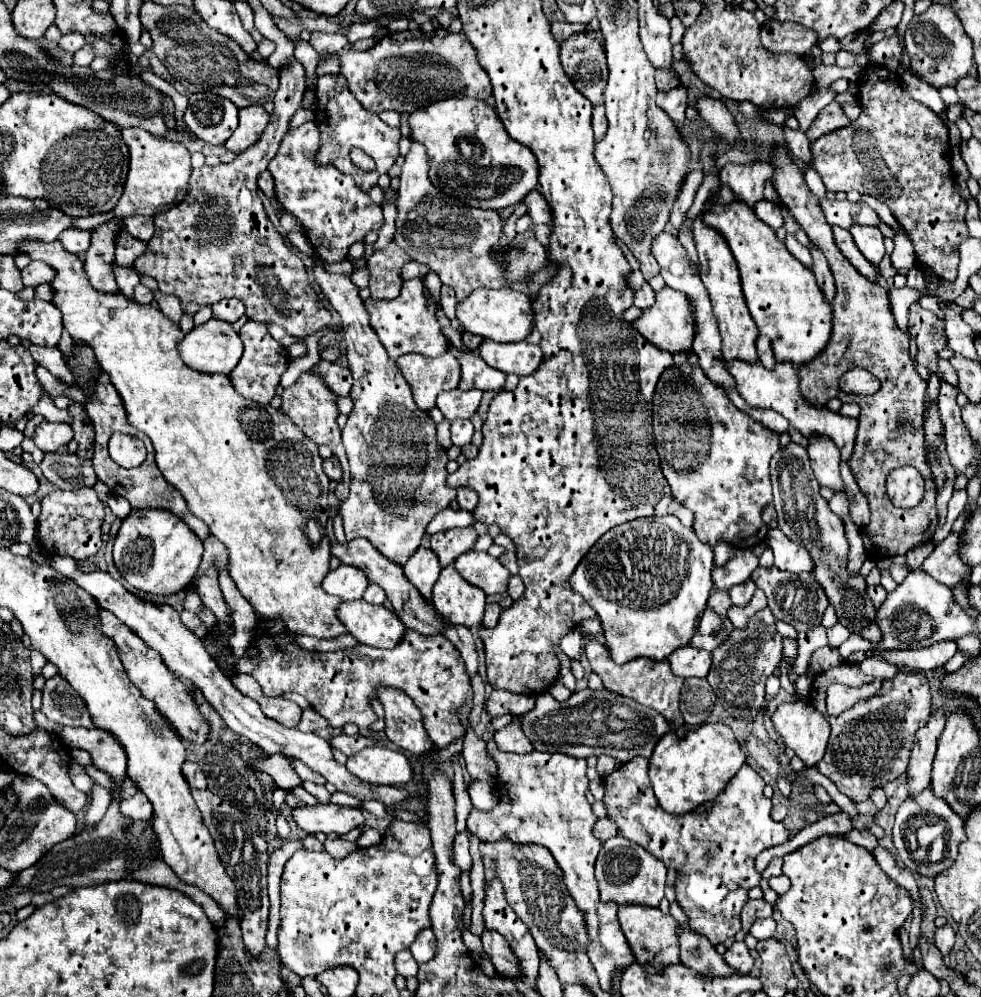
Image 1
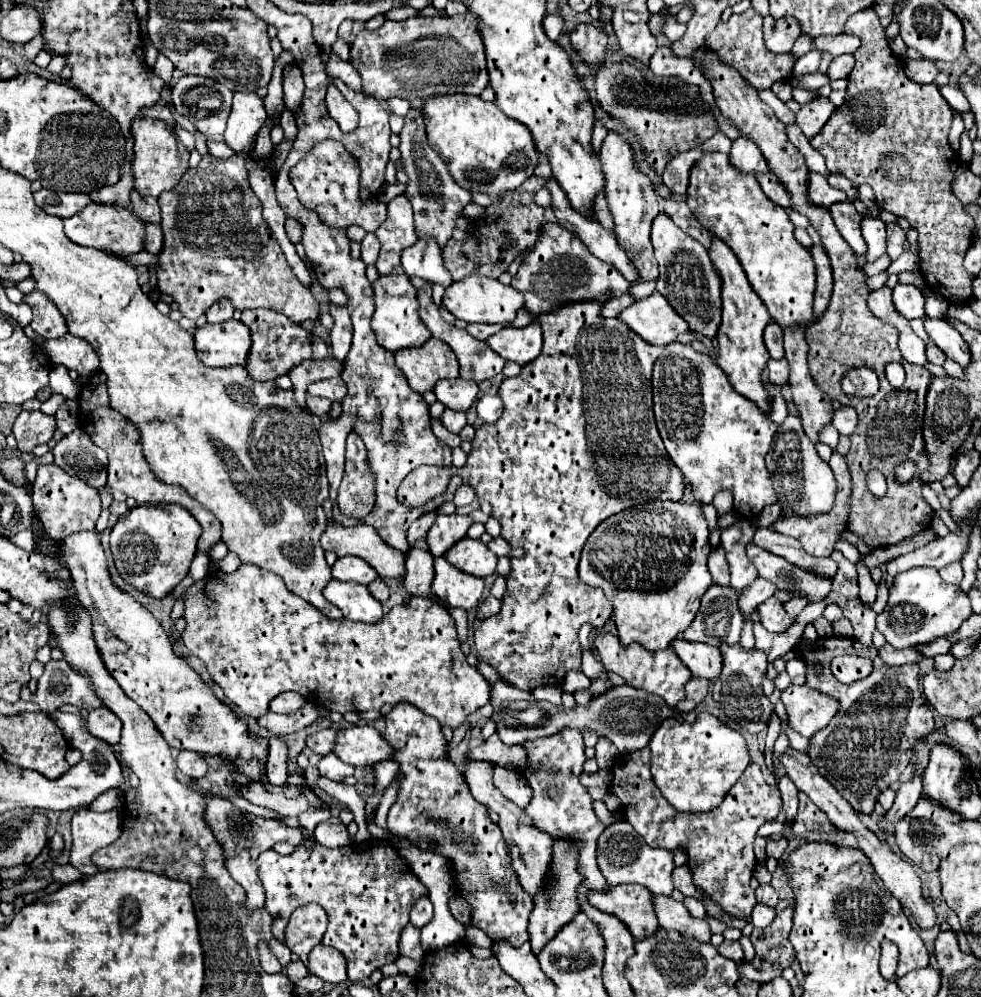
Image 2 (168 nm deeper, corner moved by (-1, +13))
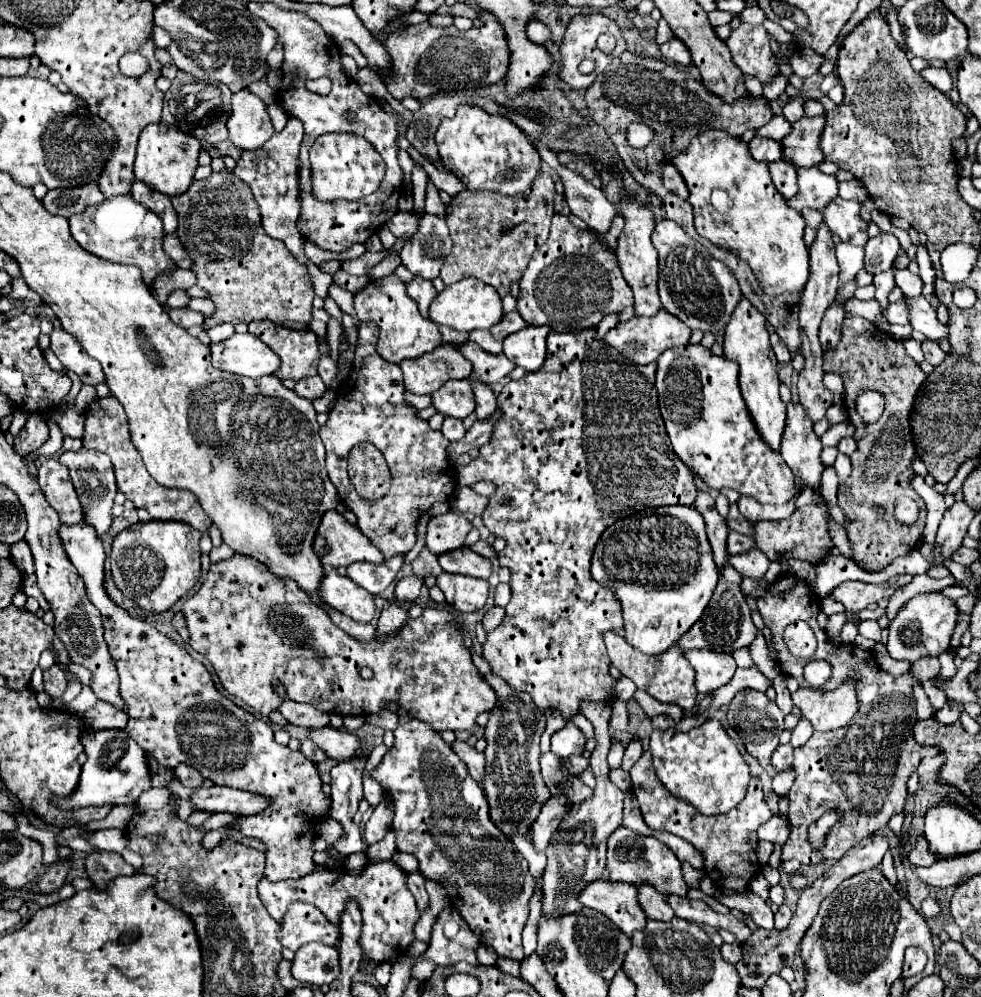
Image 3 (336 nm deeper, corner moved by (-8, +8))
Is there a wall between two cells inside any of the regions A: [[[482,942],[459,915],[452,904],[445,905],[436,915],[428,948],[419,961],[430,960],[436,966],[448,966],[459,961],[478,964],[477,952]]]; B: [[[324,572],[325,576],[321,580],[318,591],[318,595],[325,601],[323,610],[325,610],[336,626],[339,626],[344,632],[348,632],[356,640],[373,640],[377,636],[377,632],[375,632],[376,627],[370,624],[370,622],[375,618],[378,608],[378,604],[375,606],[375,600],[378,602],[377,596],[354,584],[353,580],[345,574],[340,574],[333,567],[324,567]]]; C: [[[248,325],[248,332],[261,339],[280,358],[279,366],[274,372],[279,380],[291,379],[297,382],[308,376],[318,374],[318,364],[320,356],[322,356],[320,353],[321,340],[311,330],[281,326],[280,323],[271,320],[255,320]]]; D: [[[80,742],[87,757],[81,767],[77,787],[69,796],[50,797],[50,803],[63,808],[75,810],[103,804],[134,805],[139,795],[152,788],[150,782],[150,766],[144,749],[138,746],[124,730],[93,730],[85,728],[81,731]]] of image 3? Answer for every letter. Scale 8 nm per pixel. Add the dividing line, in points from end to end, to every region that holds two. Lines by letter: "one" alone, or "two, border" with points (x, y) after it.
A: one
B: two, border (325, 603), (328, 603), (352, 619), (369, 623)
C: one
D: one

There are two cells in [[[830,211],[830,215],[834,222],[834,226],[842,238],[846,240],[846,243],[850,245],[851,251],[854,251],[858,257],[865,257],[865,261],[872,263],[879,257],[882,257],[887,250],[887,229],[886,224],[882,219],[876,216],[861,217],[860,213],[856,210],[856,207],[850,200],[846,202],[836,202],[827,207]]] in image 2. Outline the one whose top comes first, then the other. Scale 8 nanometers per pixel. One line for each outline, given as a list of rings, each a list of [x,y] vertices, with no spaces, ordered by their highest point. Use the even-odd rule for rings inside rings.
[[[850,200],[846,202],[836,202],[827,207],[834,222],[834,226],[846,243],[850,245],[851,251],[855,255],[862,257],[866,254],[867,246],[863,235],[861,235],[861,222],[863,217],[856,210],[856,207]]]
[[[865,216],[861,222],[861,235],[865,240],[867,250],[865,261],[872,263],[882,257],[887,250],[887,229],[882,219],[876,216]]]

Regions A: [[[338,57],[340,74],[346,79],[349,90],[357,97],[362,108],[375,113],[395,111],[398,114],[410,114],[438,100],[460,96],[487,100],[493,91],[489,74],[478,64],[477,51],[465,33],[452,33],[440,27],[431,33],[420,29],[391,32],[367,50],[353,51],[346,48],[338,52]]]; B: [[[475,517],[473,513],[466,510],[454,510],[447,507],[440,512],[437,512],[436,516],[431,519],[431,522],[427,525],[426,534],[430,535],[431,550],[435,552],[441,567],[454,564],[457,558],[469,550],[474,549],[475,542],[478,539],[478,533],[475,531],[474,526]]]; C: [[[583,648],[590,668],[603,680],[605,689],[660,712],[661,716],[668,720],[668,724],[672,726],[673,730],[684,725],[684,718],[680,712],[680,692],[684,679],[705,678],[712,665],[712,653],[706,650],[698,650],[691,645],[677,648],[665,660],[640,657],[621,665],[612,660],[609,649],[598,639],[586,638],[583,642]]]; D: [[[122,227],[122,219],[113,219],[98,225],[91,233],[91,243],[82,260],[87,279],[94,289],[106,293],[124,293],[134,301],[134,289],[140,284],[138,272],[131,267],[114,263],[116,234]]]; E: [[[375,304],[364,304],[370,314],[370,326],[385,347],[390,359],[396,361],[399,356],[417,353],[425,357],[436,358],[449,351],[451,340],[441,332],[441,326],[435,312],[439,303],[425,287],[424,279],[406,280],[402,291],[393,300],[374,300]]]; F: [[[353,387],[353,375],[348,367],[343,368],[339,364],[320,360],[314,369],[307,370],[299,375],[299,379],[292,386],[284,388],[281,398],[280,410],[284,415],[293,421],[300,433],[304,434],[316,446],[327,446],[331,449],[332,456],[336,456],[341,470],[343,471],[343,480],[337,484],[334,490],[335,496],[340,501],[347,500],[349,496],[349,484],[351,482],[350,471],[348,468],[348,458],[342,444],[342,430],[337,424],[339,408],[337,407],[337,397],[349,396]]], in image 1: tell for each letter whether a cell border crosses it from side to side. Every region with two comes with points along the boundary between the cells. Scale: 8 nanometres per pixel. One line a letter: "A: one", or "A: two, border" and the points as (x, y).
A: one
B: two, border (471, 525), (451, 527), (436, 531), (430, 535)
C: two, border (666, 659), (672, 672), (683, 679)
D: two, border (114, 263), (111, 268), (118, 291)
E: one
F: two, border (313, 370), (325, 383), (337, 396)

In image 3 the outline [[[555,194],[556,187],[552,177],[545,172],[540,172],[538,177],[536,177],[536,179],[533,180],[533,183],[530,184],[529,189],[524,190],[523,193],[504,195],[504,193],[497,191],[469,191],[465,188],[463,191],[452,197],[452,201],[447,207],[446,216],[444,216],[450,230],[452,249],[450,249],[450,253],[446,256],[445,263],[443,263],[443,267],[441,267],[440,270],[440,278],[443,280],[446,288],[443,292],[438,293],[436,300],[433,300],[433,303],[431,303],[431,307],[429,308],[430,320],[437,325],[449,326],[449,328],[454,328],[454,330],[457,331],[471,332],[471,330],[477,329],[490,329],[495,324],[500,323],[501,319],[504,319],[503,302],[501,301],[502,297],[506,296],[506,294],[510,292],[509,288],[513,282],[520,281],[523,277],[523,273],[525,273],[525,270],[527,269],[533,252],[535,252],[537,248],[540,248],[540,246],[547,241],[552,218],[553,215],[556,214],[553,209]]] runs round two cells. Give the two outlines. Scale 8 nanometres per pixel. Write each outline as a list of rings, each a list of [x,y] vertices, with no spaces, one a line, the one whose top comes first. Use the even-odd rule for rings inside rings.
[[[540,172],[523,193],[504,195],[497,191],[469,191],[464,189],[452,197],[447,207],[445,221],[450,230],[452,249],[446,256],[445,263],[440,270],[440,278],[446,286],[451,286],[463,279],[478,278],[489,284],[501,297],[510,292],[509,288],[515,281],[520,281],[527,269],[533,252],[547,241],[550,226],[555,211],[553,209],[556,187],[549,174]]]
[[[478,278],[463,279],[451,286],[446,286],[438,293],[429,308],[430,320],[437,325],[449,326],[457,331],[471,332],[477,329],[490,329],[504,319],[501,295],[489,284]]]

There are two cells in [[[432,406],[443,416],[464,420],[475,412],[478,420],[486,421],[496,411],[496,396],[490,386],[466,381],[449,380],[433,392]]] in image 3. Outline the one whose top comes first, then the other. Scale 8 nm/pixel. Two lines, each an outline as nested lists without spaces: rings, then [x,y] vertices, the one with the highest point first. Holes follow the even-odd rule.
[[[467,379],[473,385],[473,392],[475,393],[475,414],[478,420],[486,421],[493,416],[496,411],[496,396],[490,386],[482,383],[476,383],[471,379]]]
[[[449,380],[433,392],[432,406],[443,416],[464,420],[476,407],[473,385],[468,380]]]

